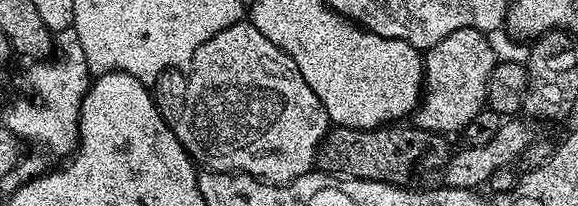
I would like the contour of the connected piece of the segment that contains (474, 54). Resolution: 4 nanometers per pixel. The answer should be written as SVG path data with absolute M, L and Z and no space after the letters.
M459 28L459 32L439 40L432 50L424 51L423 93L415 110L416 125L446 136L452 135L452 130L464 131L471 116L486 109L487 80L497 63L486 31L475 28Z

